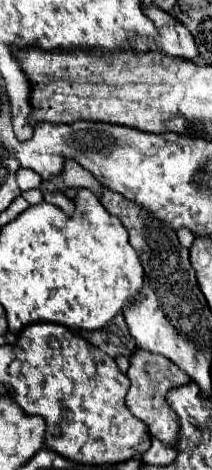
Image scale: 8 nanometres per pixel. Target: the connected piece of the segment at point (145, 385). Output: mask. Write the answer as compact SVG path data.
M137 348L131 354L131 366L127 370L127 376L131 380L129 392L125 396L125 406L131 410L131 414L135 414L135 418L139 418L141 422L147 424L149 434L159 438L165 444L175 446L177 444L177 434L179 434L179 422L177 422L177 414L169 408L165 396L167 390L187 384L191 378L187 378L187 374L183 374L183 370L179 370L173 362L167 362L167 358L163 358L161 354L147 354L147 350Z

